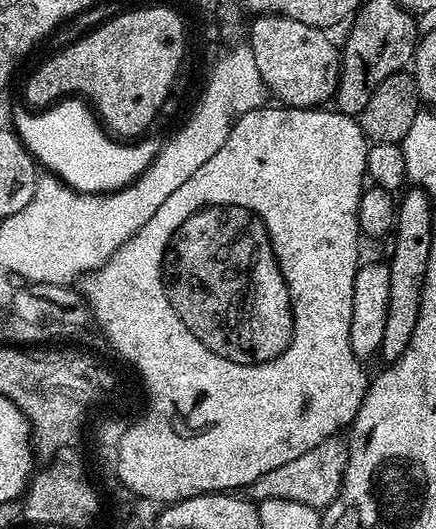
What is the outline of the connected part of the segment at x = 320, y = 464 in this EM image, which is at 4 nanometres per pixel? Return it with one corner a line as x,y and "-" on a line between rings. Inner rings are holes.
339,435
326,438
314,446
314,450
306,450
291,462
278,466
278,470
270,470
246,489
247,499
253,502
270,498
286,498
290,502
302,502
302,506
310,506
317,510
329,508
338,498
340,488
344,484
344,471
348,461
347,443

